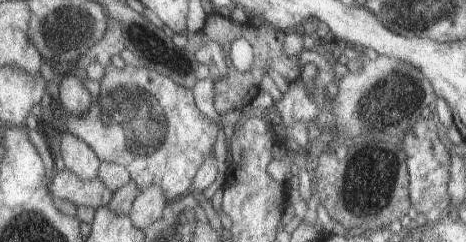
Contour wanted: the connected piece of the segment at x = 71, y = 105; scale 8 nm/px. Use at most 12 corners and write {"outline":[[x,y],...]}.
{"outline":[[76,75],[60,83],[60,103],[72,113],[88,113],[94,91]]}

